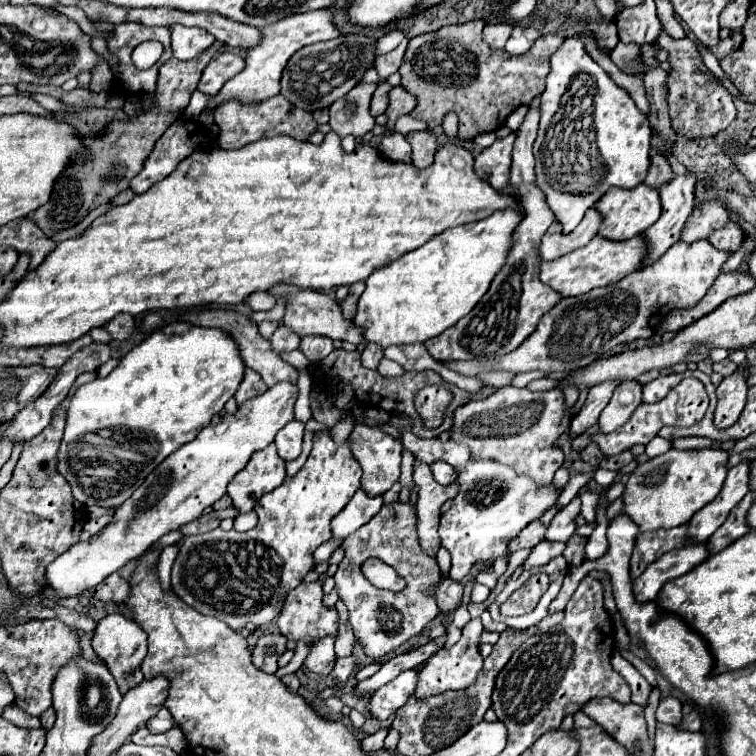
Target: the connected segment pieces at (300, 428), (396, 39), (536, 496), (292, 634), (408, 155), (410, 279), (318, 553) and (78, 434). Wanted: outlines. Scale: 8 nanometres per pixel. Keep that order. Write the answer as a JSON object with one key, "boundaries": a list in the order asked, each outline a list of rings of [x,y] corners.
{"boundaries":[[[[290,421],[288,425],[284,425],[278,431],[274,443],[278,447],[278,455],[284,461],[294,461],[300,455],[302,435],[304,435],[304,423],[300,423],[300,421]]],[[[400,29],[388,31],[388,33],[378,41],[378,51],[376,51],[376,53],[382,55],[382,53],[388,53],[388,51],[396,49],[402,39],[404,39],[404,31],[400,31]]],[[[400,431],[402,443],[408,451],[412,451],[420,461],[446,461],[458,473],[460,493],[452,501],[452,507],[440,519],[440,539],[442,547],[446,547],[452,555],[450,577],[462,581],[476,561],[496,559],[498,555],[506,555],[508,541],[524,529],[530,521],[538,519],[544,511],[548,511],[556,499],[558,491],[554,485],[538,487],[528,477],[516,477],[512,469],[496,463],[496,461],[470,461],[470,453],[466,445],[460,443],[442,443],[438,439],[418,439],[414,433]]],[[[300,583],[288,593],[278,617],[278,629],[284,637],[296,641],[306,639],[312,643],[324,635],[336,635],[338,613],[322,605],[322,585]]],[[[388,133],[380,145],[378,145],[378,151],[388,157],[388,159],[396,159],[396,161],[412,161],[412,151],[410,151],[410,143],[406,141],[406,135],[402,133]]],[[[512,209],[496,211],[482,221],[446,229],[422,247],[374,269],[360,295],[354,325],[362,329],[366,341],[378,343],[382,349],[396,343],[424,343],[440,335],[470,313],[488,291],[494,273],[506,261],[518,223],[520,215]]],[[[340,539],[340,541],[326,541],[324,545],[320,545],[320,547],[314,551],[314,563],[318,565],[318,563],[322,563],[322,561],[328,561],[330,553],[332,553],[340,543],[342,543],[342,539]]],[[[174,321],[148,335],[138,347],[122,357],[108,377],[82,385],[70,401],[66,431],[58,453],[58,469],[68,479],[74,497],[82,505],[106,509],[122,505],[156,465],[184,443],[196,439],[200,429],[210,423],[212,415],[224,409],[226,401],[238,391],[244,371],[246,363],[240,355],[240,347],[224,329]]]]}

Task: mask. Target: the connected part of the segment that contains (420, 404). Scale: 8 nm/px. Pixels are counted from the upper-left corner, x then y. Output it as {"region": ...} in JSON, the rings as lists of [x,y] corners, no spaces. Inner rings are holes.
{"region":[[[424,387],[420,395],[416,395],[416,411],[420,413],[420,417],[424,419],[424,425],[426,427],[438,427],[442,423],[442,411],[444,407],[452,401],[452,393],[444,387]]]}

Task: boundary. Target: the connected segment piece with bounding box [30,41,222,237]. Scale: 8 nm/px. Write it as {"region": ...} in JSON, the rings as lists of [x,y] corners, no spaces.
{"region":[[[214,41],[212,47],[208,47],[204,53],[200,53],[196,59],[180,61],[170,59],[160,67],[158,77],[158,89],[156,89],[156,107],[150,113],[140,113],[136,119],[126,121],[114,121],[110,123],[104,137],[98,139],[86,139],[86,145],[90,151],[94,151],[94,159],[86,165],[70,165],[56,181],[52,197],[46,205],[36,209],[36,213],[30,215],[30,219],[40,225],[46,237],[54,237],[58,231],[78,225],[94,207],[110,203],[118,193],[128,189],[132,177],[142,169],[142,163],[146,161],[148,153],[152,151],[158,137],[168,129],[168,125],[180,115],[180,111],[186,109],[192,91],[196,89],[204,67],[214,59],[222,49],[220,41]]]}

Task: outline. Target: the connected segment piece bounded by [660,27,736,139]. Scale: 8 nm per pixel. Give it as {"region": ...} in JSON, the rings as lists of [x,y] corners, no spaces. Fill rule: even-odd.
{"region":[[[664,27],[660,33],[660,43],[670,53],[670,65],[672,65],[666,83],[668,83],[668,105],[674,131],[690,139],[704,135],[718,135],[720,131],[724,131],[736,119],[736,105],[732,101],[732,95],[722,85],[722,81],[700,69],[702,55],[696,43],[688,37],[672,39]]]}

